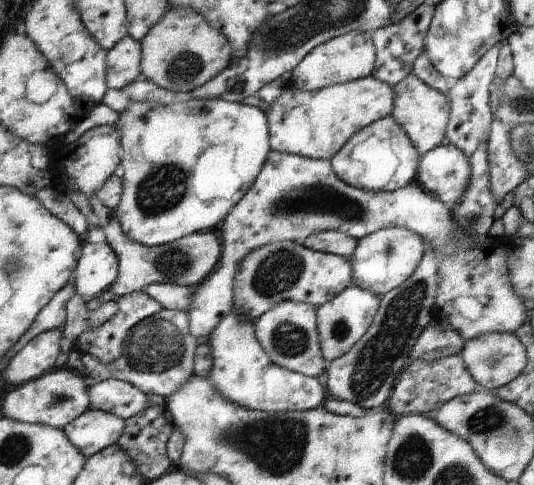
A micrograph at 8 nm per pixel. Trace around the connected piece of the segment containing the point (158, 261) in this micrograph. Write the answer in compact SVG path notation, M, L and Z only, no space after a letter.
M94 194L87 197L94 215L104 233L105 240L114 251L119 264L119 273L116 282L108 289L113 295L124 296L144 290L149 284L170 283L194 289L211 275L222 259L222 249L219 237L212 230L192 233L192 235L163 244L157 247L144 246L131 241L121 231L118 221L110 208L102 206Z

